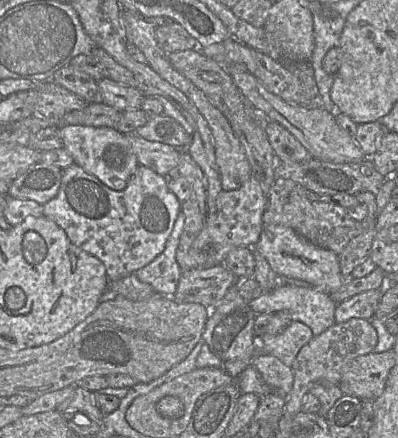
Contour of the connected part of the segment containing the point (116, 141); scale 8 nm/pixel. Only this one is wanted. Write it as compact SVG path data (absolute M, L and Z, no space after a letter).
M70 125L59 129L63 148L71 155L74 164L95 176L104 185L115 191L126 188L130 177L139 167L136 155L128 138L114 128Z

